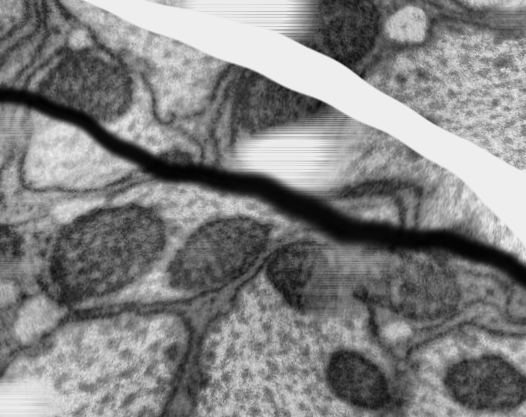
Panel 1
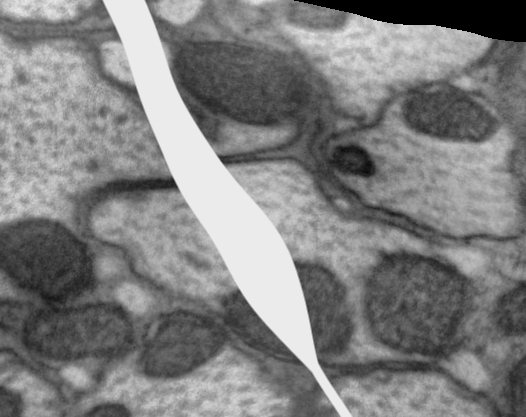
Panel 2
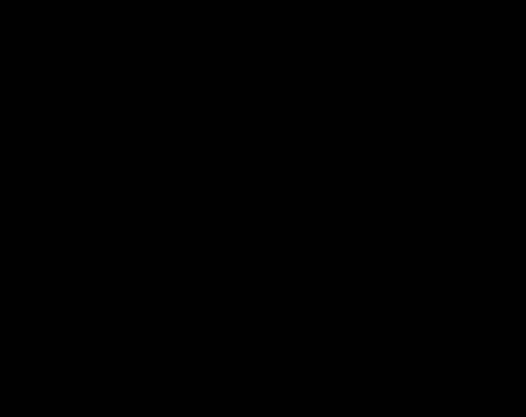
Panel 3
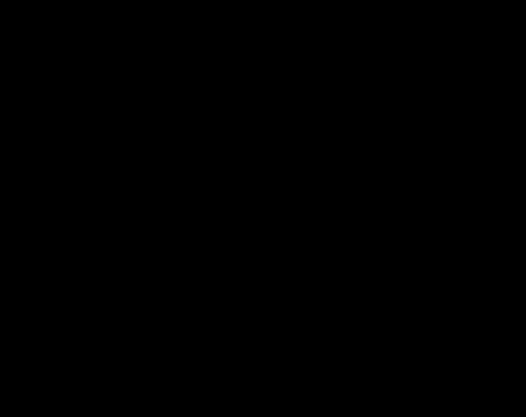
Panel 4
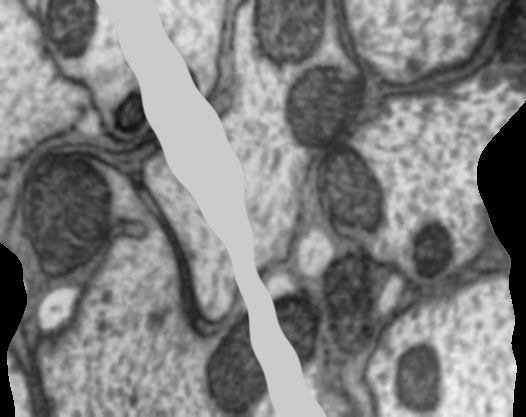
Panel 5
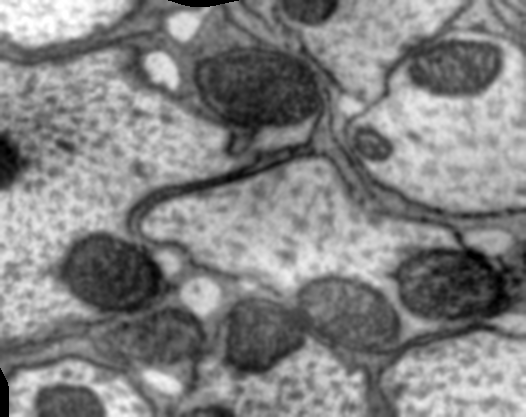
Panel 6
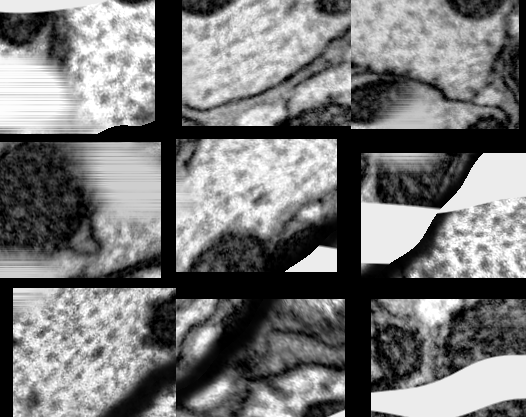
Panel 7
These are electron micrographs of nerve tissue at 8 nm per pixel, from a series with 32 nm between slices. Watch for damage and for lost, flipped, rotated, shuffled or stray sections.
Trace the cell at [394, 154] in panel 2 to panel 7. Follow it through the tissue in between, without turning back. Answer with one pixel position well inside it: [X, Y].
[234, 31]

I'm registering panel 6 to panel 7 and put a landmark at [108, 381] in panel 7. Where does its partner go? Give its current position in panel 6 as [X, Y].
[74, 181]

